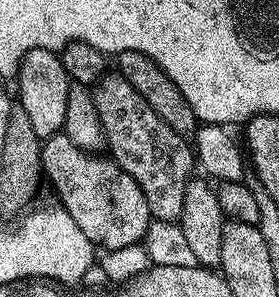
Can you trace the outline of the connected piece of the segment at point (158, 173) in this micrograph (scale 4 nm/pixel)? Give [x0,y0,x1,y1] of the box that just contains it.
[92,72,194,222]

